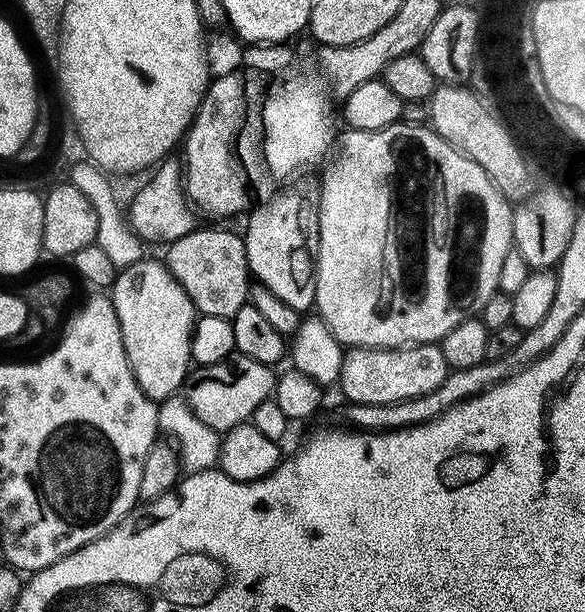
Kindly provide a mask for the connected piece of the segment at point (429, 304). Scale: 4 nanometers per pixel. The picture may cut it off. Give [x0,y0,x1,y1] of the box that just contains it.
[315,120,513,348]

